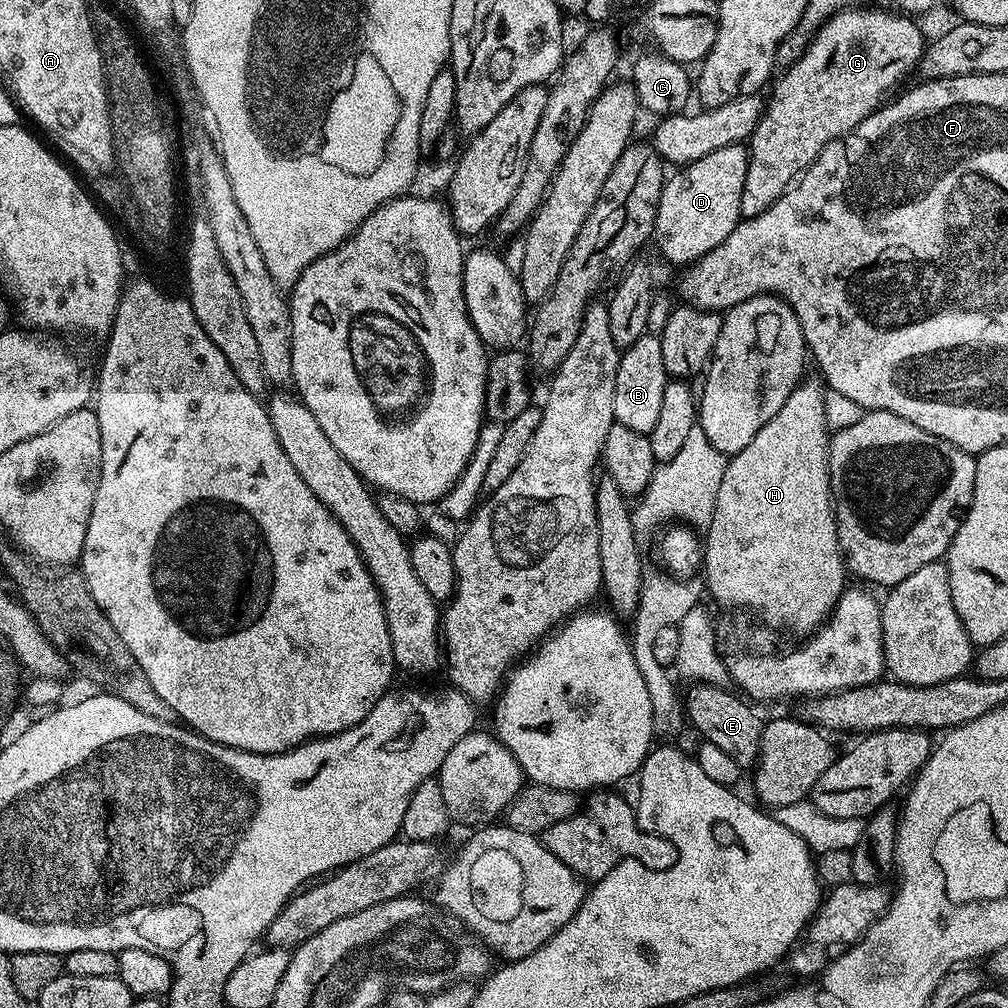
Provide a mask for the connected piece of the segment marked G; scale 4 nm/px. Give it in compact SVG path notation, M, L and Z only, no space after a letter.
M853 6L834 13L832 19L818 29L804 53L775 77L771 85L772 101L769 99L765 103L758 126L752 131L746 144L748 169L746 186L742 190L741 217L757 216L770 210L770 206L774 206L780 195L792 187L800 173L816 161L820 151L831 140L844 136L854 126L861 124L868 115L885 103L884 95L891 88L899 89L899 84L911 72L913 75L917 71L926 47L926 39L920 33L919 26L912 21L915 19L911 15L887 11Z

